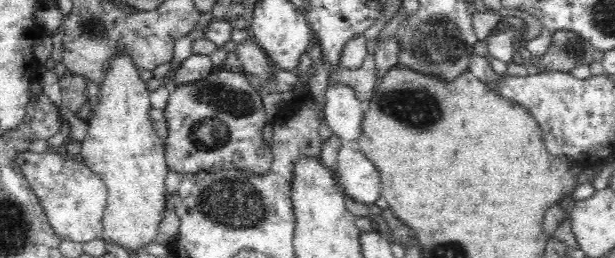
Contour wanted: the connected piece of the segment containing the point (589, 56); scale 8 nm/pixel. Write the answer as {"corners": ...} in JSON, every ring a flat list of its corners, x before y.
{"corners":[[570,30,552,34,547,52,540,56,540,64,547,70,569,73,581,64,589,65,593,60,595,47,581,35]]}

